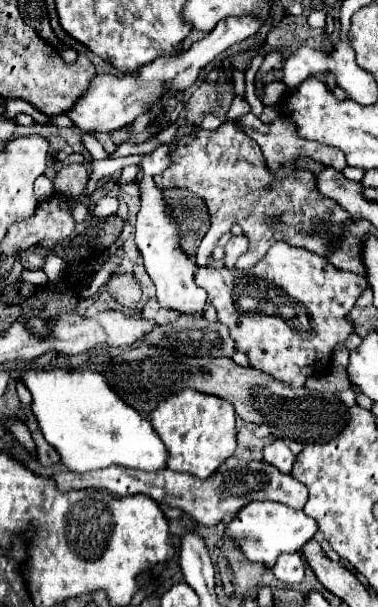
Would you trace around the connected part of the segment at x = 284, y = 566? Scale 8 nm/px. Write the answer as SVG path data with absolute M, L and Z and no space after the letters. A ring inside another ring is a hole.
M300 553L280 555L280 559L272 567L272 571L278 581L282 581L286 585L298 585L304 579L304 563L302 563Z

